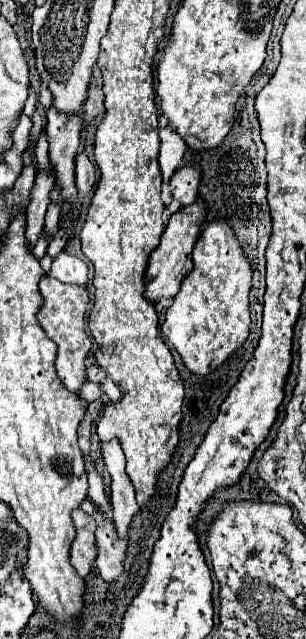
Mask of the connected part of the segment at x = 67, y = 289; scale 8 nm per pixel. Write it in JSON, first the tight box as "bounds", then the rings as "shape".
{"bounds":[38,276,92,394],"shape":[[[44,276],[40,280],[40,292],[44,296],[44,304],[38,312],[38,322],[48,334],[58,344],[58,356],[56,356],[56,370],[60,380],[70,388],[74,394],[80,394],[80,388],[88,382],[86,378],[86,360],[92,348],[92,340],[84,330],[84,318],[86,310],[90,304],[88,290],[84,286],[74,286],[74,284],[62,284],[60,280],[52,276]]]}

